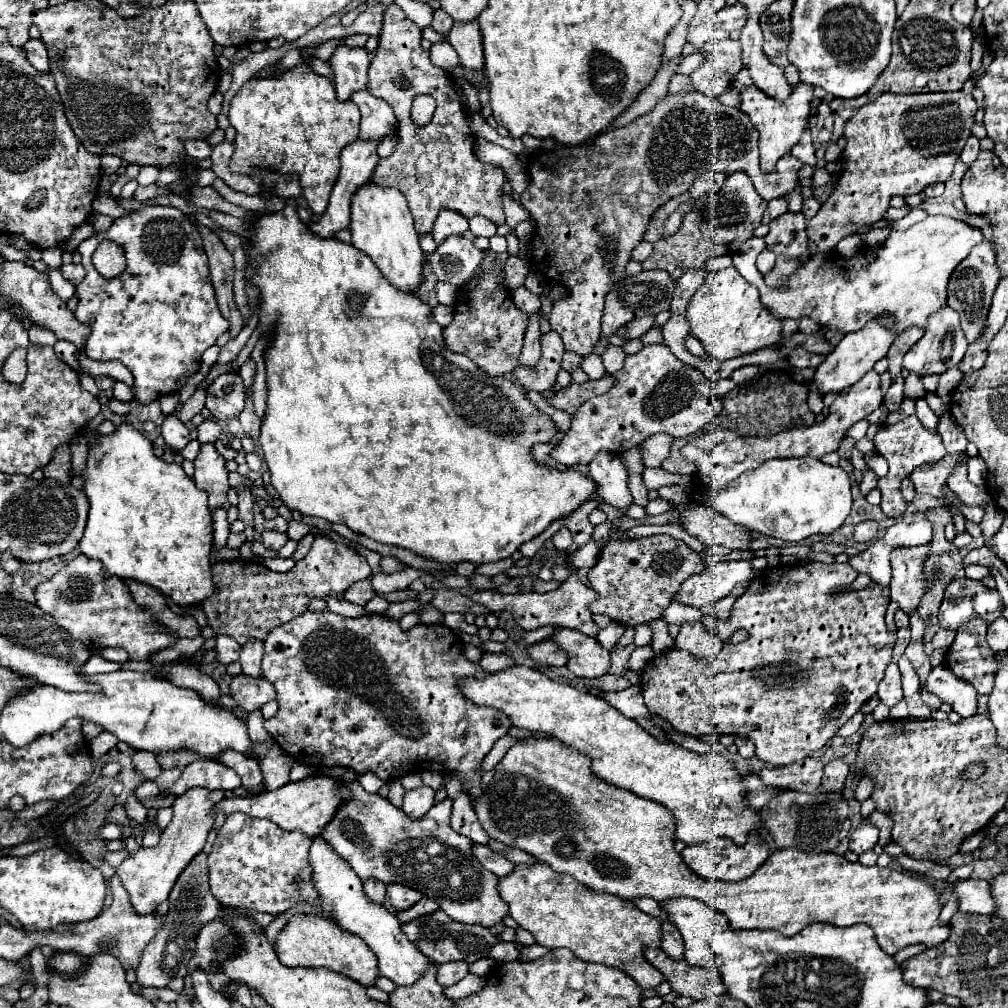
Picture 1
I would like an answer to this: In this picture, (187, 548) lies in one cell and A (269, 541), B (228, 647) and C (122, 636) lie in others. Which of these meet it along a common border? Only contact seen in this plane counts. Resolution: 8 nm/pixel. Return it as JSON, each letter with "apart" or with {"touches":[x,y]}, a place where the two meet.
{"A":"apart","B":"apart","C":{"touches":[102,568]}}

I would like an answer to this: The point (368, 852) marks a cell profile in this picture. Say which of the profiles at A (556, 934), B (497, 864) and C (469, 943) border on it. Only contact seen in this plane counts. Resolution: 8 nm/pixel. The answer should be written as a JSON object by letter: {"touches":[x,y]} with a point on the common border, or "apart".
{"A":{"touches":[501,897]},"B":{"touches":[482,865]},"C":{"touches":[463,922]}}

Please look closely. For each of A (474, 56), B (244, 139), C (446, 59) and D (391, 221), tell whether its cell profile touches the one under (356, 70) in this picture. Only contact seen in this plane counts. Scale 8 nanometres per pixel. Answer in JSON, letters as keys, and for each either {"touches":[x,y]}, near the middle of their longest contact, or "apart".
{"A":"apart","B":{"touches":[337,96]},"C":"apart","D":"apart"}

